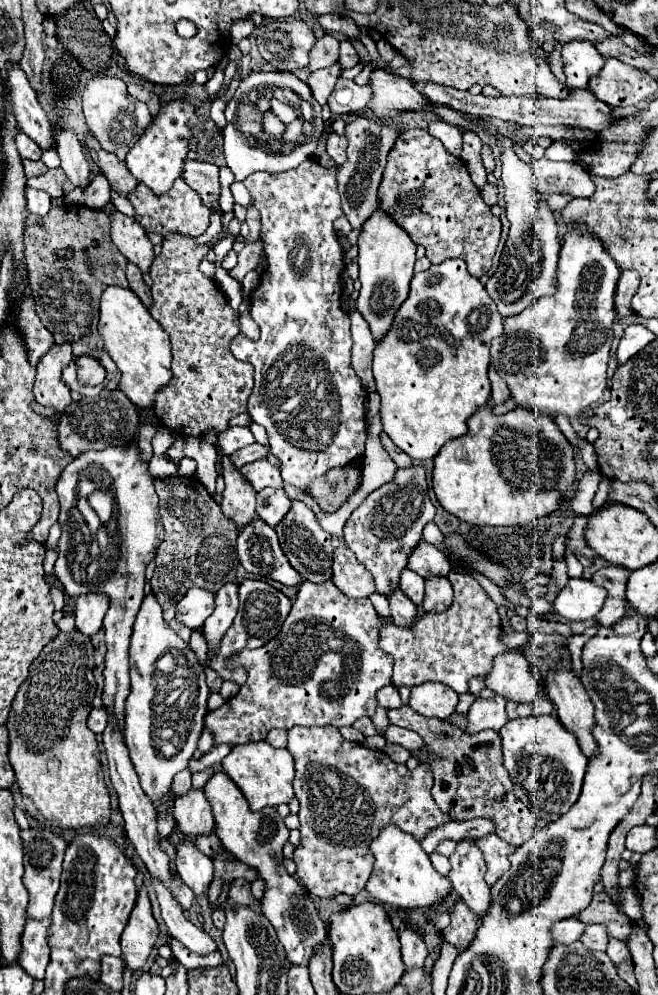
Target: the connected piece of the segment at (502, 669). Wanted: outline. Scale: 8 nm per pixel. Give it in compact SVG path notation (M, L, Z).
M518 651L498 655L494 659L492 671L484 681L486 687L492 689L496 695L502 695L514 703L532 705L542 691L542 685L538 683L526 657Z

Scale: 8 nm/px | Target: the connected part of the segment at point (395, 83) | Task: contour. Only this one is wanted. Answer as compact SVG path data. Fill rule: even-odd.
M374 69L370 75L370 85L374 87L374 97L370 101L370 111L378 119L392 119L400 111L422 111L430 101L418 93L410 79L390 75L382 69Z

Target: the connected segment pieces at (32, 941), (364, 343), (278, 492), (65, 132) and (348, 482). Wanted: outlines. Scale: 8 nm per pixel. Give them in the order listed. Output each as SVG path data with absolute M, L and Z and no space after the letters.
M28 919L22 939L20 939L20 955L18 965L32 977L32 979L44 979L44 971L48 967L50 951L46 943L46 929L50 925L50 919L34 921Z
M353 311L350 313L351 333L354 339L354 349L352 349L352 365L356 369L356 373L362 379L362 385L368 391L376 391L376 379L372 373L372 351L376 347L370 327L364 321L364 317Z
M266 487L256 493L256 513L270 527L276 527L290 509L290 499L284 489Z
M62 129L58 133L58 147L56 147L62 169L68 175L70 183L76 187L86 189L90 185L90 167L82 153L82 145L72 129Z
M352 465L330 469L322 479L312 481L308 493L324 513L336 511L360 485L360 469Z

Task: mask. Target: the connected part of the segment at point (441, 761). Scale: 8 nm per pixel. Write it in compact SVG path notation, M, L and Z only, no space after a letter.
M408 705L388 711L390 723L416 731L424 739L420 753L432 759L426 765L434 773L432 797L440 811L444 811L454 821L466 821L484 817L494 821L494 833L508 841L510 845L524 845L534 835L534 825L538 817L514 795L508 771L502 767L502 745L500 735L492 729L480 733L468 733L446 719L428 719Z

